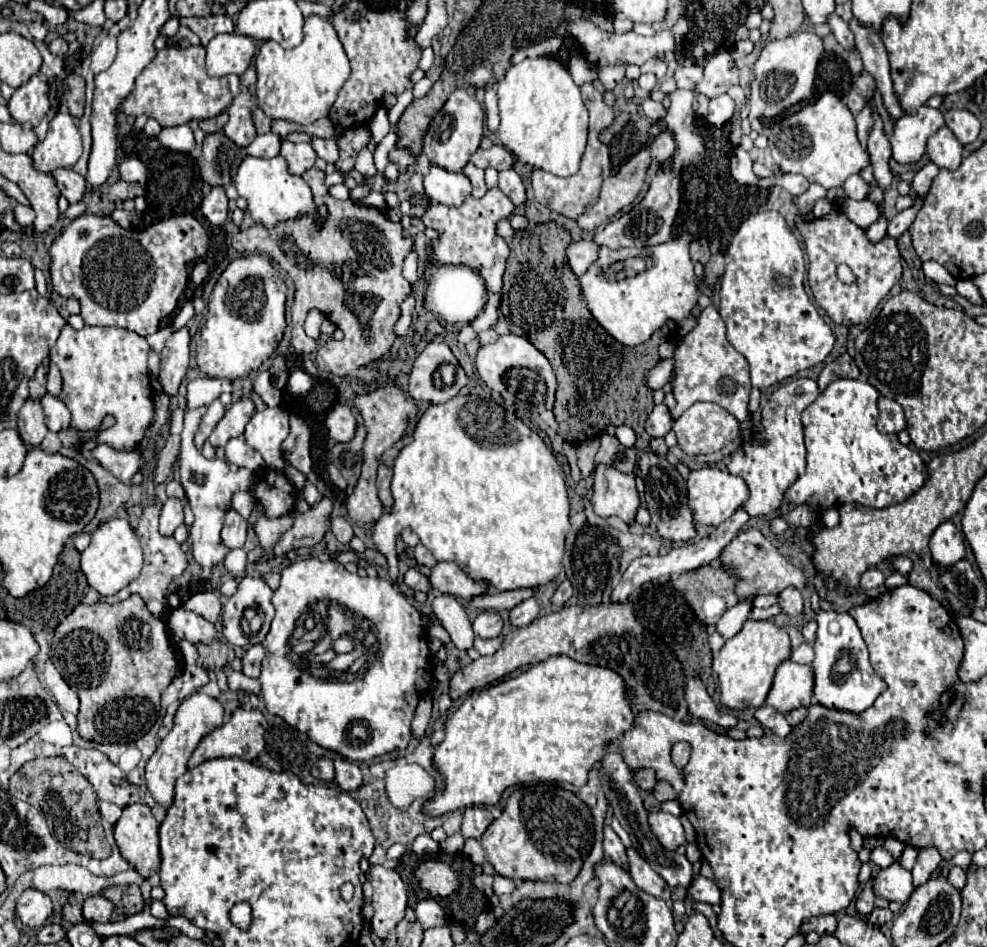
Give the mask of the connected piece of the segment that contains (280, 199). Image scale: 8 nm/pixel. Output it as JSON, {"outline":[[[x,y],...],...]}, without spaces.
{"outline":[[[246,157],[234,177],[234,185],[248,201],[248,211],[256,223],[262,223],[266,227],[274,227],[280,221],[294,219],[302,213],[310,213],[314,209],[312,191],[304,183],[302,177],[290,175],[286,169],[286,161],[282,157],[272,159],[258,159],[258,157]]]}

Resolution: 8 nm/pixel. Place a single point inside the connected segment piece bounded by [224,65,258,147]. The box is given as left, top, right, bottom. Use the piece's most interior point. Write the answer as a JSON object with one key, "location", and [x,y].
{"location":[240,129]}

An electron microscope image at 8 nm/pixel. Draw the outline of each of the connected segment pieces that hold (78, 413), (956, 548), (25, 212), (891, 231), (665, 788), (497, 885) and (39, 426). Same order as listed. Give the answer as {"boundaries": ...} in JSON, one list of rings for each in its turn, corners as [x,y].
{"boundaries":[[[[66,325],[50,349],[50,361],[58,365],[62,373],[62,393],[60,399],[66,403],[66,407],[72,413],[72,427],[78,431],[86,429],[100,429],[106,415],[114,415],[116,423],[104,431],[98,433],[98,439],[92,443],[106,443],[114,447],[116,451],[132,451],[136,443],[144,437],[146,429],[152,423],[154,405],[152,405],[152,387],[148,379],[148,351],[150,345],[144,337],[136,335],[134,331],[120,329],[120,327],[84,327],[80,331],[74,331],[70,325]]],[[[952,521],[942,523],[934,531],[934,535],[930,539],[930,551],[932,551],[932,559],[942,569],[950,569],[954,563],[958,563],[966,557],[966,547],[964,547],[962,533],[954,527]]],[[[16,205],[14,207],[14,217],[24,227],[28,227],[28,225],[34,223],[34,211],[32,211],[32,207],[26,207],[26,205]]],[[[916,199],[916,205],[912,207],[912,209],[906,209],[906,211],[900,211],[890,223],[888,223],[888,237],[892,237],[892,239],[898,239],[910,225],[912,225],[912,221],[914,221],[914,217],[916,217],[916,211],[920,209],[920,205],[922,205],[922,199]]],[[[658,781],[658,783],[654,785],[652,793],[654,793],[654,797],[656,797],[660,803],[662,803],[662,801],[668,801],[668,799],[676,799],[676,795],[674,795],[670,783],[662,783],[662,781]]],[[[500,875],[494,879],[494,891],[496,891],[496,895],[512,893],[516,887],[518,887],[518,881],[514,881],[514,879],[508,879],[508,877],[500,877]]],[[[28,399],[24,403],[24,407],[20,409],[20,415],[18,415],[18,433],[22,437],[22,441],[28,445],[28,447],[38,447],[48,429],[44,425],[44,413],[42,413],[42,405],[40,405],[40,399]]]]}

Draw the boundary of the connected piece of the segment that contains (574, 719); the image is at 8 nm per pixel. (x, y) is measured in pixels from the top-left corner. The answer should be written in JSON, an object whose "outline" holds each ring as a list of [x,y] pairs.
{"outline":[[[566,655],[550,657],[544,663],[532,665],[528,671],[508,677],[496,685],[488,687],[488,695],[496,699],[496,713],[484,717],[476,711],[476,701],[484,691],[474,691],[468,695],[458,711],[454,711],[444,723],[444,741],[436,745],[434,765],[444,777],[444,791],[432,795],[422,813],[430,817],[440,817],[444,813],[472,807],[472,805],[494,805],[502,799],[508,787],[538,781],[566,781],[572,785],[584,785],[590,767],[602,759],[610,741],[616,741],[624,731],[632,727],[634,713],[626,701],[626,687],[618,673],[606,667],[594,667],[576,663]]]}

